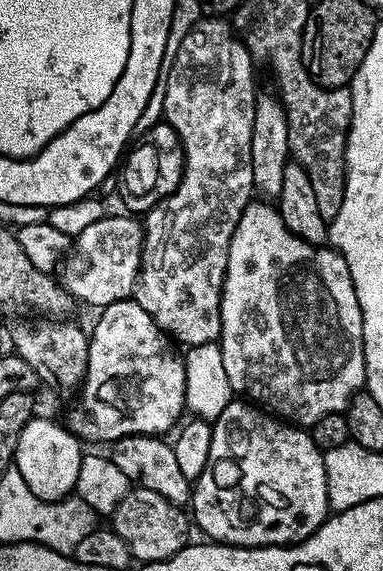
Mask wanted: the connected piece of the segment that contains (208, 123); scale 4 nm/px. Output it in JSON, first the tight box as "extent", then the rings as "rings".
{"extent":[133,17,257,348],"rings":[[[203,17],[200,18],[197,25],[193,25],[193,29],[189,29],[189,33],[185,33],[177,51],[177,57],[174,58],[173,67],[168,71],[161,111],[163,111],[162,118],[179,134],[179,140],[183,146],[183,176],[173,194],[168,199],[162,199],[156,207],[152,207],[150,211],[146,212],[145,218],[142,220],[143,264],[139,267],[139,281],[135,284],[133,298],[135,303],[141,305],[141,309],[145,309],[145,313],[149,313],[149,317],[153,317],[157,326],[167,332],[176,344],[187,343],[188,348],[216,342],[221,333],[221,293],[225,281],[225,269],[229,261],[229,245],[233,233],[237,229],[237,221],[241,221],[241,213],[247,208],[248,203],[252,202],[255,191],[253,169],[249,161],[249,141],[253,141],[253,109],[255,108],[257,88],[255,88],[255,75],[251,72],[251,67],[253,68],[251,55],[234,26],[223,17]]]}

